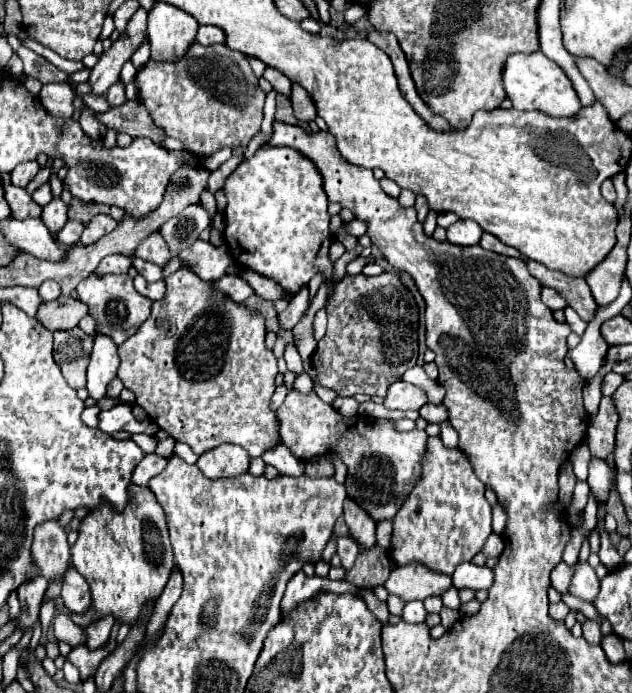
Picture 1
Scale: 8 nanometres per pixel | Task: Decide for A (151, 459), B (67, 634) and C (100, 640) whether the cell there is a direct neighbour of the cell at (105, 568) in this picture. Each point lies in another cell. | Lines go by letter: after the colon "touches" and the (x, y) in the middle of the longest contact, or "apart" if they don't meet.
A: touches (138, 484)
B: touches (75, 623)
C: touches (99, 619)

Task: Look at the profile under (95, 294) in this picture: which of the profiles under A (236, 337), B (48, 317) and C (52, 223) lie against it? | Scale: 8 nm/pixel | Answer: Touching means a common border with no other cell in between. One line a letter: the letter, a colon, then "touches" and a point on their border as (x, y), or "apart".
A: touches (140, 324)
B: touches (84, 303)
C: apart

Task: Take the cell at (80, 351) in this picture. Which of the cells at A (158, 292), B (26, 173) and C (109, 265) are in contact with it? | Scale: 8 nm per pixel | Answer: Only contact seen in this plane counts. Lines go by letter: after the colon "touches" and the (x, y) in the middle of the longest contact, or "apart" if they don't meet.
A: apart
B: apart
C: apart

